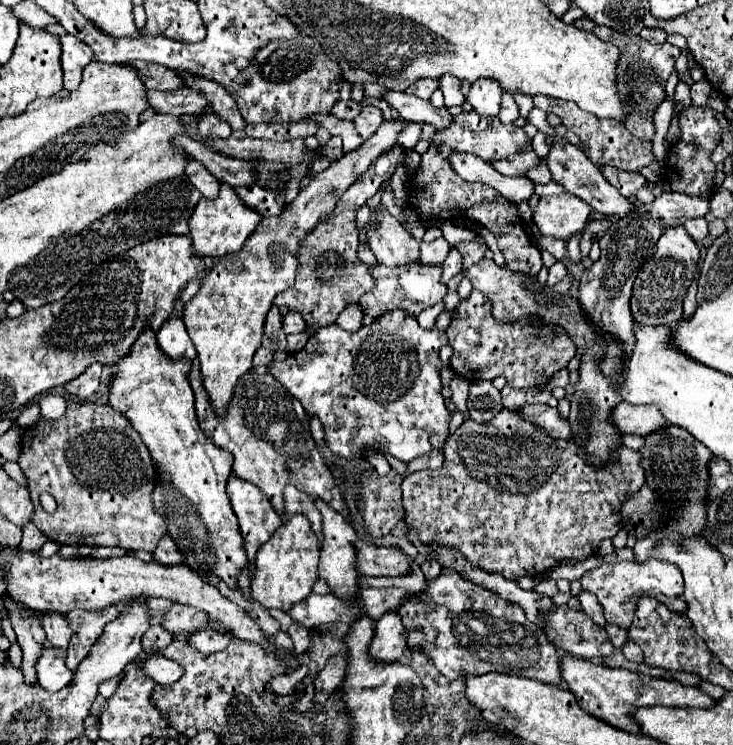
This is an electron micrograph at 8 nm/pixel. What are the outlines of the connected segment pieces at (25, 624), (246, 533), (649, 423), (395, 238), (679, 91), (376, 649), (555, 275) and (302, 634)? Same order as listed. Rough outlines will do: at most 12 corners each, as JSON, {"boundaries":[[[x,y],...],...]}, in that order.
{"boundaries":[[[3,603],[23,649],[23,673],[35,683],[35,659],[43,643],[37,613],[15,603]],[[231,475],[227,495],[253,565],[283,519],[259,487]],[[621,401],[611,423],[649,435],[667,425],[657,407]],[[383,205],[369,247],[387,267],[419,259],[415,239]],[[681,81],[675,89],[675,101],[691,107],[689,87]],[[397,611],[375,623],[371,655],[395,661],[407,651],[407,629]],[[563,261],[549,269],[549,285],[557,285],[569,271]],[[297,623],[289,627],[295,653],[301,655],[309,647],[309,631]]]}

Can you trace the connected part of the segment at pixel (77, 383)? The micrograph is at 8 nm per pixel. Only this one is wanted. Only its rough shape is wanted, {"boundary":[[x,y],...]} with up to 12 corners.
{"boundary":[[101,363],[65,385],[67,395],[91,397],[99,387]]}

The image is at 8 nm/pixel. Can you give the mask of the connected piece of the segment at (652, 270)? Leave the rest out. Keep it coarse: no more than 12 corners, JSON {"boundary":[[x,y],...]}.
{"boundary":[[667,229],[633,283],[637,323],[675,325],[699,247]]}

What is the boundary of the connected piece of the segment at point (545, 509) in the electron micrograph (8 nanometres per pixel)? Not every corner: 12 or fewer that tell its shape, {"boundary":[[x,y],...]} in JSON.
{"boundary":[[509,409],[403,483],[421,543],[505,579],[583,561],[645,485]]}

